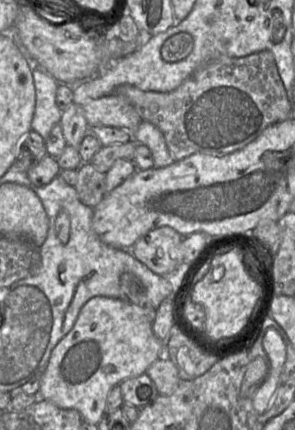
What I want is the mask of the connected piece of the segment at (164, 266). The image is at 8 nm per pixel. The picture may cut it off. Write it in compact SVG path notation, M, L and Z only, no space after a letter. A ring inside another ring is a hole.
M164 226L141 237L129 251L151 271L166 277L178 266L176 261L170 258L169 250L182 240L183 236L175 229Z

